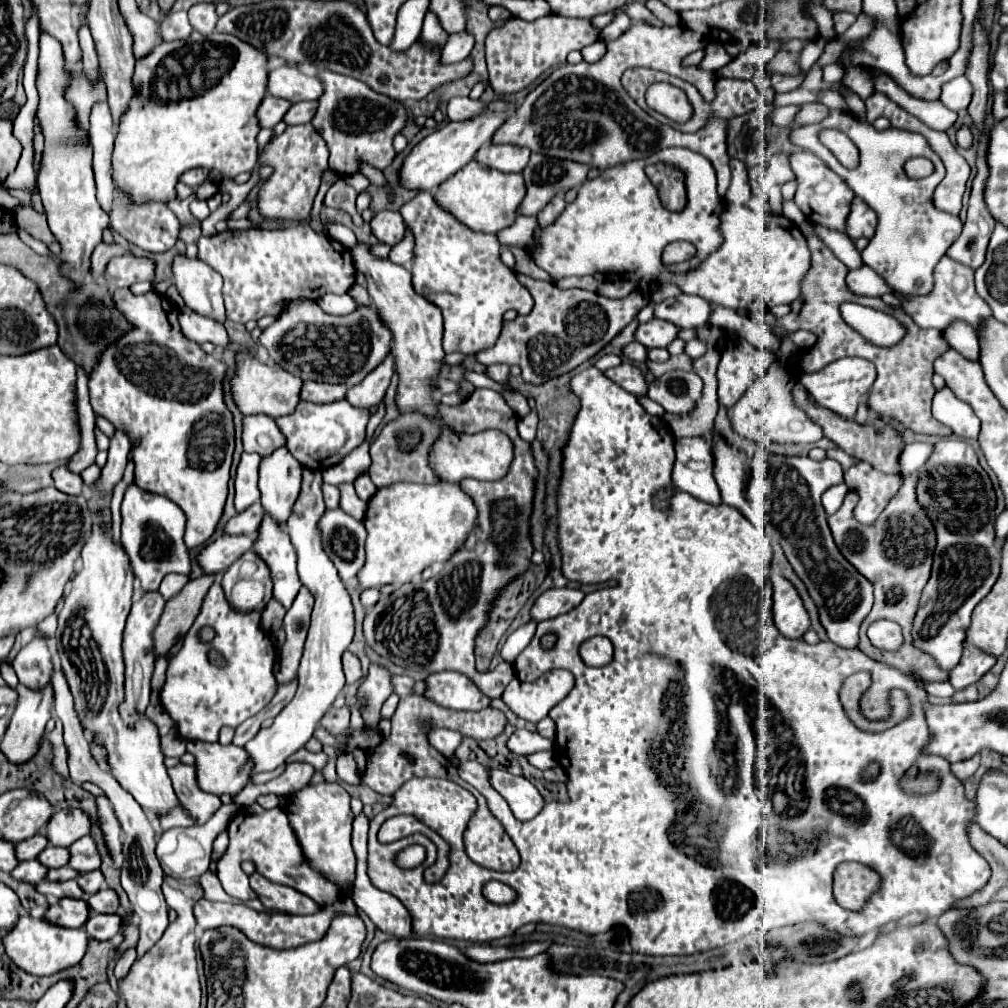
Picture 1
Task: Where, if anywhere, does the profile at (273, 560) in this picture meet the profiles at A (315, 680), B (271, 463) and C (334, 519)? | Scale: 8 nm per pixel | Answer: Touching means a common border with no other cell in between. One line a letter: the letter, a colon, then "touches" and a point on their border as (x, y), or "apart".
A: touches (295, 554)
B: touches (275, 521)
C: apart

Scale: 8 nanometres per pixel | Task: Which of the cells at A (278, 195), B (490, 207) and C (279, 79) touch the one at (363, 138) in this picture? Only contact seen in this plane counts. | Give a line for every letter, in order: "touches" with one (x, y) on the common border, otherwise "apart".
A: touches (324, 141)
B: apart
C: touches (323, 86)

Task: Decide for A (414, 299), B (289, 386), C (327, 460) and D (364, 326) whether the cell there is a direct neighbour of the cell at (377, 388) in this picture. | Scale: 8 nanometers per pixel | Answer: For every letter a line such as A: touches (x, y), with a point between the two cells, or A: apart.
A: touches (394, 361)
B: apart
C: touches (355, 405)
D: touches (368, 372)

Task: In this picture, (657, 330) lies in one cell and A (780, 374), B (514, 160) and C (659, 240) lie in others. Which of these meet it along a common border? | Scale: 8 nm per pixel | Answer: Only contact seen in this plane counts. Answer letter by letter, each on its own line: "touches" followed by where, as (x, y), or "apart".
A: apart
B: apart
C: apart

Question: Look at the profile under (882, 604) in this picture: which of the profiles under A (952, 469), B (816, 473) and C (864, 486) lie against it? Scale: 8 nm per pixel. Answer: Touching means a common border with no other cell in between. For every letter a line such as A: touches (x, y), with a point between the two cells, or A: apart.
A: touches (927, 581)
B: touches (856, 571)
C: touches (880, 512)

